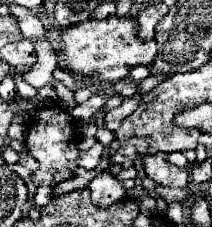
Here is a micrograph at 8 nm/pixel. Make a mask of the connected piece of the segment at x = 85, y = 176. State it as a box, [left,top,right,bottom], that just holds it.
[53,163,107,191]

